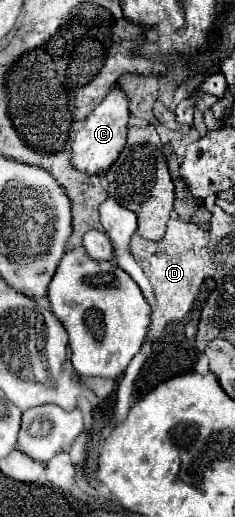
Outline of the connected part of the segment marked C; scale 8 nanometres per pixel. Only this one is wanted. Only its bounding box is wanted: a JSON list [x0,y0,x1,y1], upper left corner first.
[69,85,129,173]

